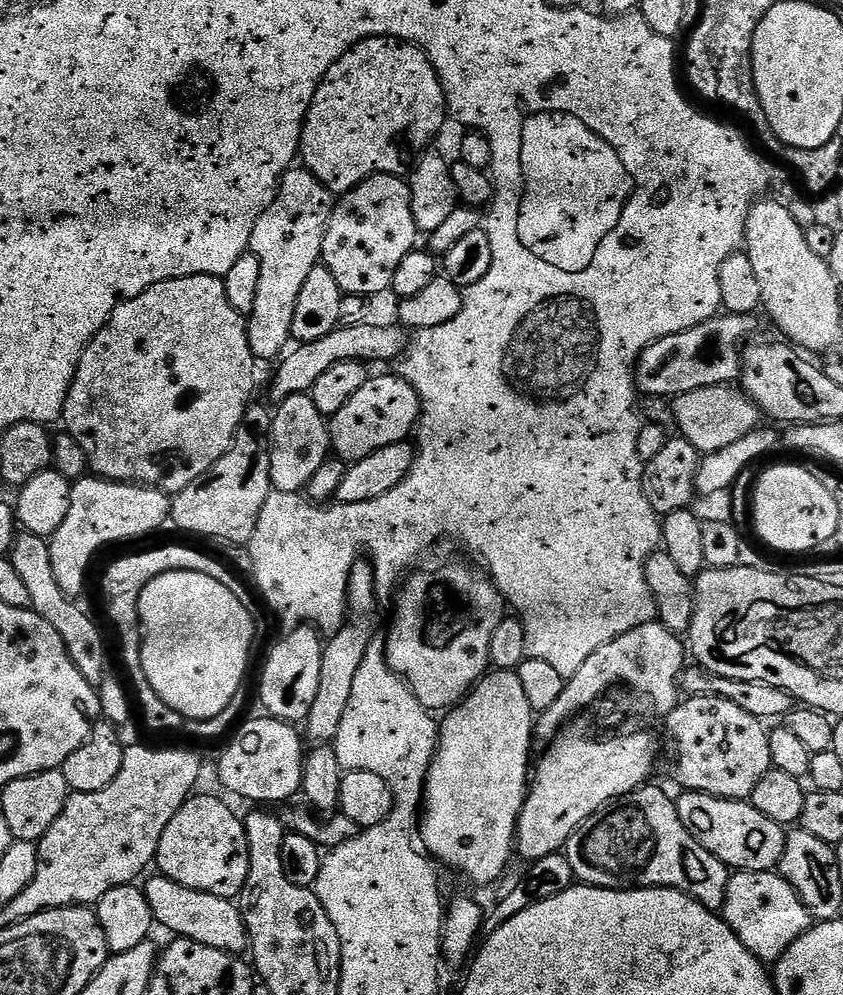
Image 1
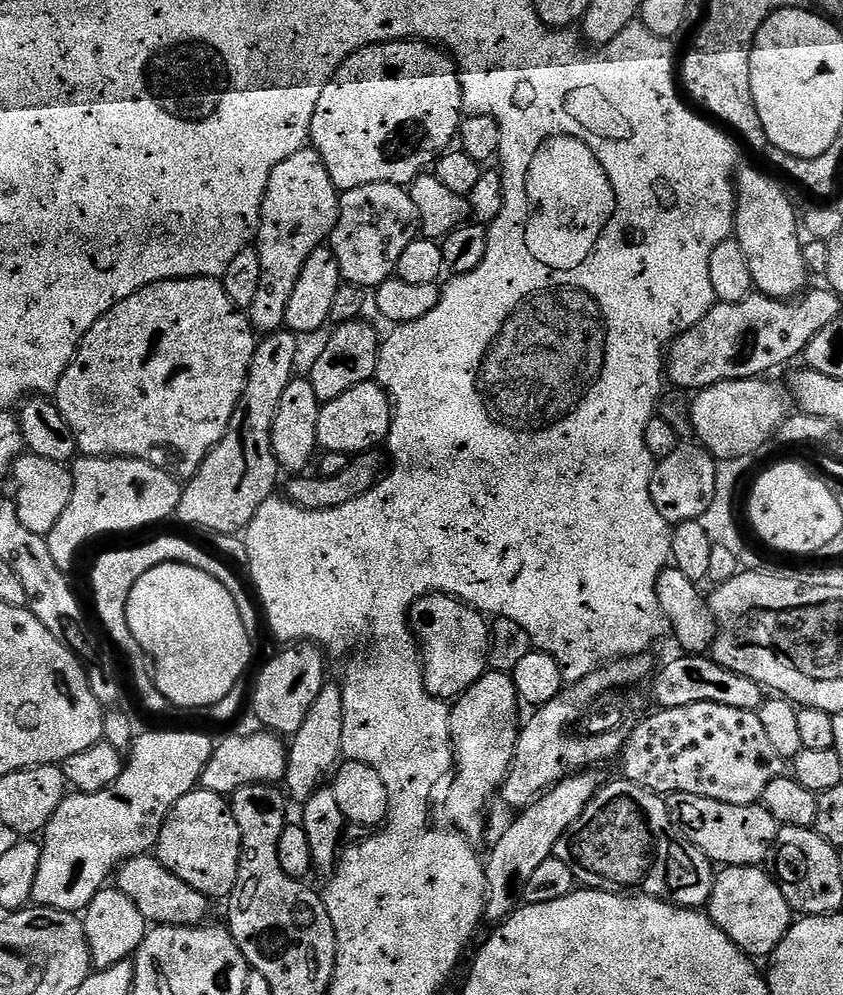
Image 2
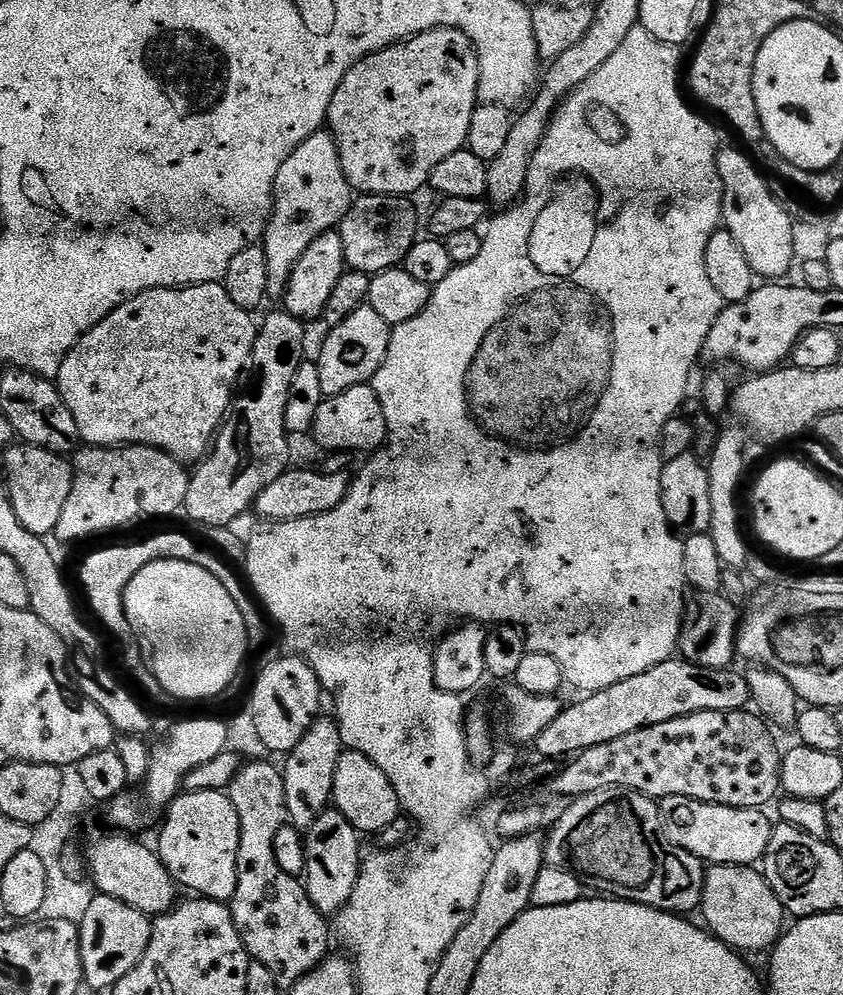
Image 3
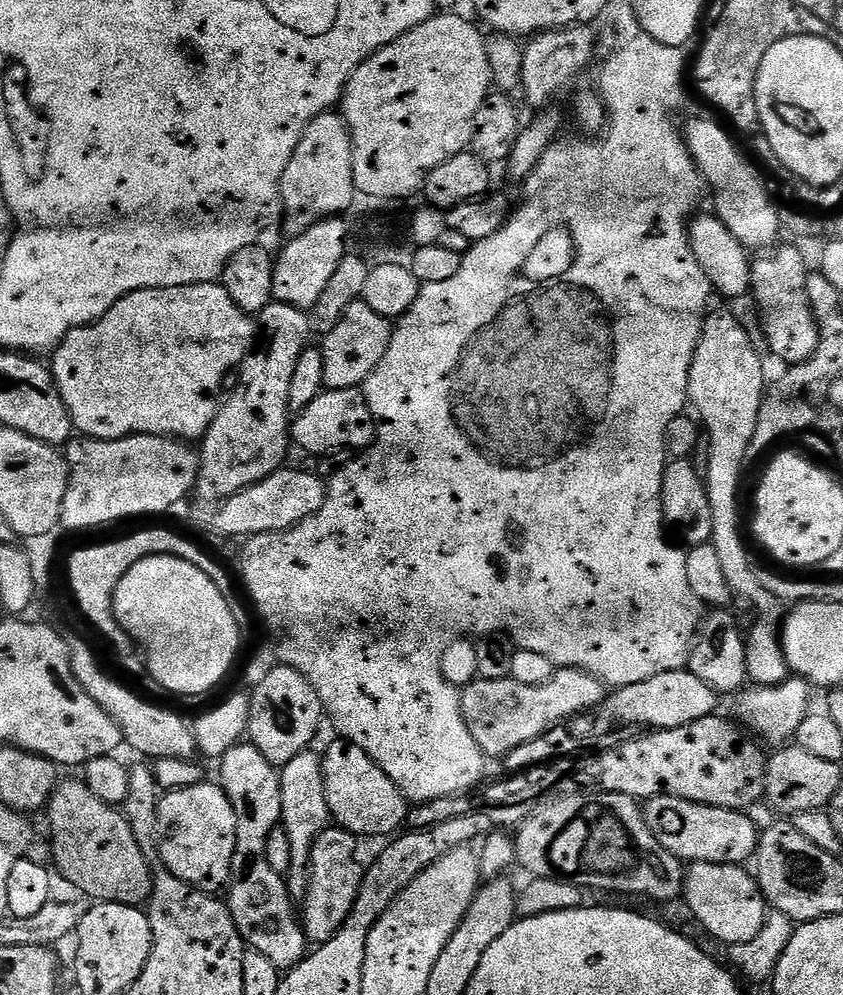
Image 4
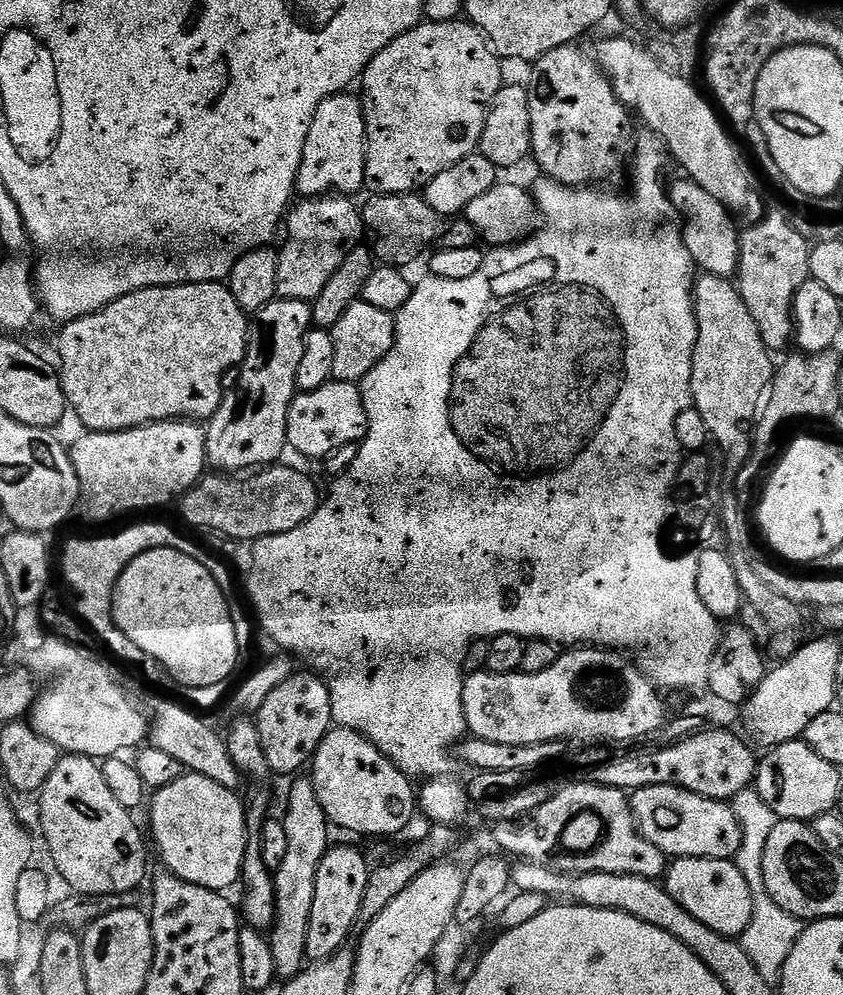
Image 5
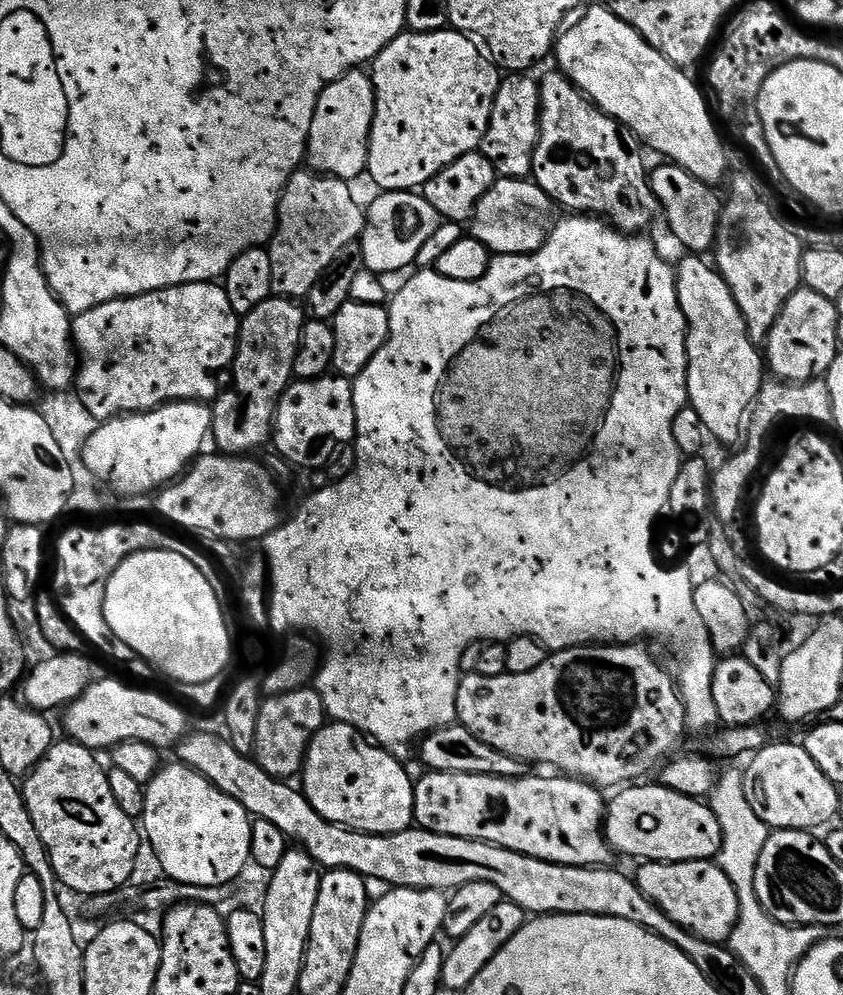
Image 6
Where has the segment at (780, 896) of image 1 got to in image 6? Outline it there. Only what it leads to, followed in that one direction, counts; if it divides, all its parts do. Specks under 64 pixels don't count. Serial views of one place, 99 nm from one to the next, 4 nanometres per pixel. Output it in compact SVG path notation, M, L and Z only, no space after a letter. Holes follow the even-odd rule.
M661 860L644 862L634 872L637 886L665 912L675 924L698 938L715 944L724 944L732 936L734 926L740 917L738 894L734 882L722 874L720 865L711 860L691 860L663 864Z

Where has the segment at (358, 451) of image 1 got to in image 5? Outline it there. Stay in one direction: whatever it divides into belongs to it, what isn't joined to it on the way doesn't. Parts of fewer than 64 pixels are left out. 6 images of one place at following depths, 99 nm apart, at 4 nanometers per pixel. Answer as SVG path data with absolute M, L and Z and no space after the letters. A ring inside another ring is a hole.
M329 382L313 392L292 397L288 411L288 443L311 460L323 460L342 446L356 444L368 433L368 415L356 384Z

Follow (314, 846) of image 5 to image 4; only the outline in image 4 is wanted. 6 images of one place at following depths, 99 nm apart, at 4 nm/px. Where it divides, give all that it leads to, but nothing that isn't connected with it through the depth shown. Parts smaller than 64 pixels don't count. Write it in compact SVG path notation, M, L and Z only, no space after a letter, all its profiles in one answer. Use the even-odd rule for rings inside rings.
M309 750L298 754L298 758L290 758L283 768L279 769L282 786L282 814L280 824L286 830L286 838L290 838L290 870L286 873L288 891L293 897L303 897L308 891L311 852L315 840L330 824L330 813L326 802L326 782L324 781L324 761L321 753Z

